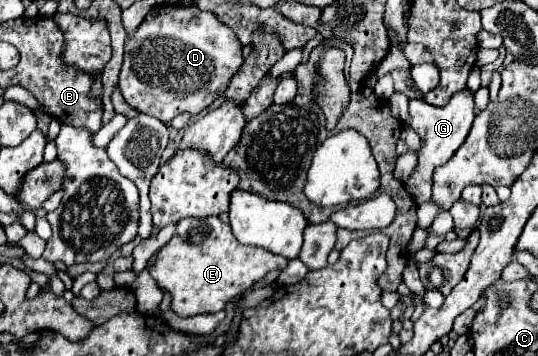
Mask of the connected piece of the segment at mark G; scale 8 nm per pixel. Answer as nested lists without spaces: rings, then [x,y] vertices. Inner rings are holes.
[[[468,90],[454,94],[448,106],[442,108],[428,106],[424,100],[416,98],[410,100],[410,116],[406,120],[406,126],[412,128],[422,138],[422,146],[418,150],[418,164],[410,174],[410,178],[404,182],[404,188],[414,198],[416,204],[432,200],[432,172],[436,166],[446,164],[456,154],[456,150],[462,146],[462,142],[470,132],[472,120],[474,120],[474,96]]]

